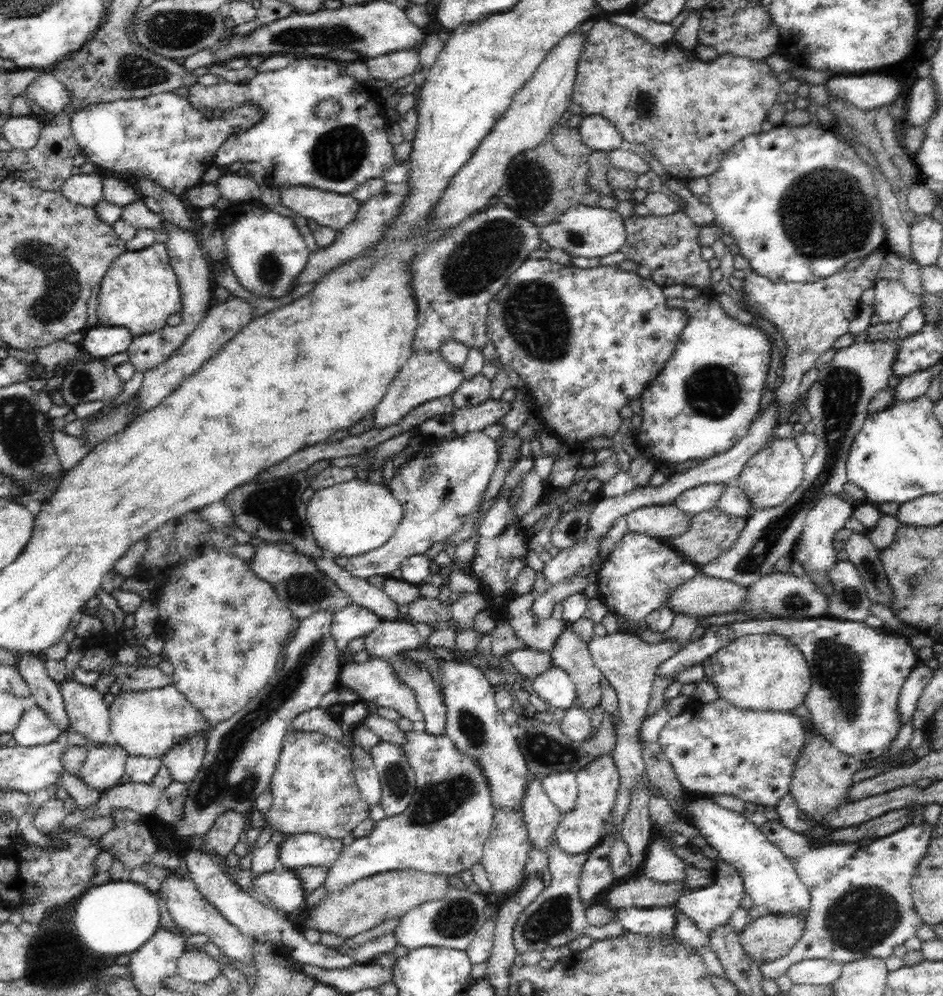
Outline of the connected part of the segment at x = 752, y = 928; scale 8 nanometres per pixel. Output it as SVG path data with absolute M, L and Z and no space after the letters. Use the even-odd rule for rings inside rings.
M766 913L739 933L744 954L759 965L782 958L805 931L806 915Z

